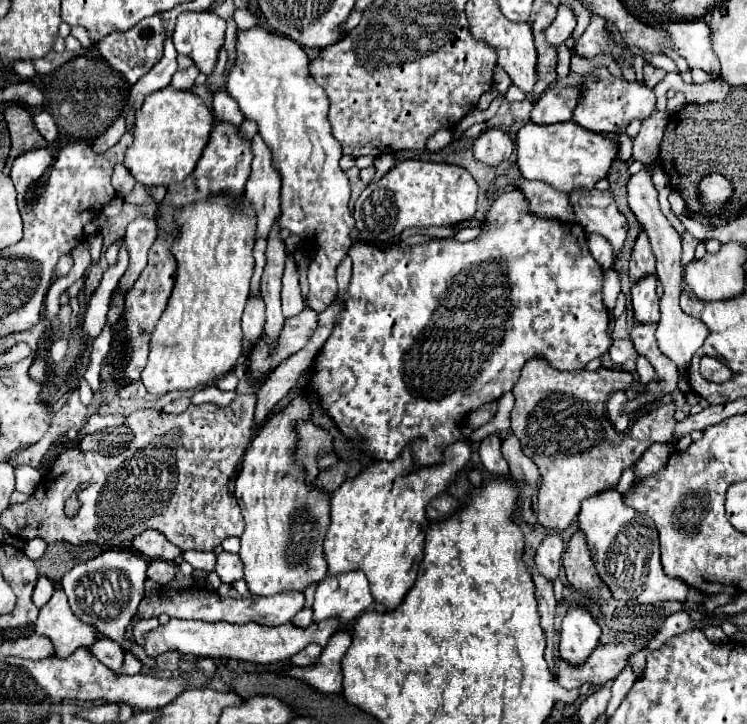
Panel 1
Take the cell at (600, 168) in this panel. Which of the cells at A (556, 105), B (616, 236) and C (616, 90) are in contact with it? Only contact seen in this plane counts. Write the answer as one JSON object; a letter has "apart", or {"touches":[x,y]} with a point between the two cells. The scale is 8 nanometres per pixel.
{"A":{"touches":[549,124]},"B":{"touches":[581,189]},"C":{"touches":[589,130]}}

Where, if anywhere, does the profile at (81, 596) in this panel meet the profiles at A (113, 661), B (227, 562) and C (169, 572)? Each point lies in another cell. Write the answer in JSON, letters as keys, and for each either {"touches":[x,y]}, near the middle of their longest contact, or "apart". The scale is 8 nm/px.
{"A":{"touches":[109,638]},"B":"apart","C":{"touches":[147,569]}}

